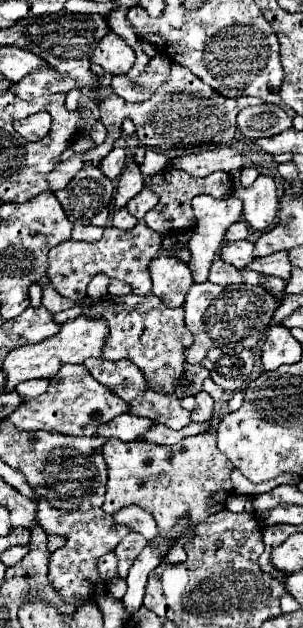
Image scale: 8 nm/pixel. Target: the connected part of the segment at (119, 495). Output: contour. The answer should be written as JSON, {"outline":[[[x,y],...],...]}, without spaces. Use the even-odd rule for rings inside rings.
{"outline":[[[202,432],[190,436],[174,446],[160,446],[146,440],[122,442],[116,438],[106,440],[102,448],[108,466],[108,492],[102,510],[114,514],[122,506],[142,506],[158,522],[158,530],[172,546],[184,548],[192,538],[194,530],[208,516],[226,508],[228,496],[232,496],[230,466],[228,458],[216,448],[216,436],[212,432]],[[180,520],[188,520],[190,530],[178,538],[170,538],[170,532]]]}

